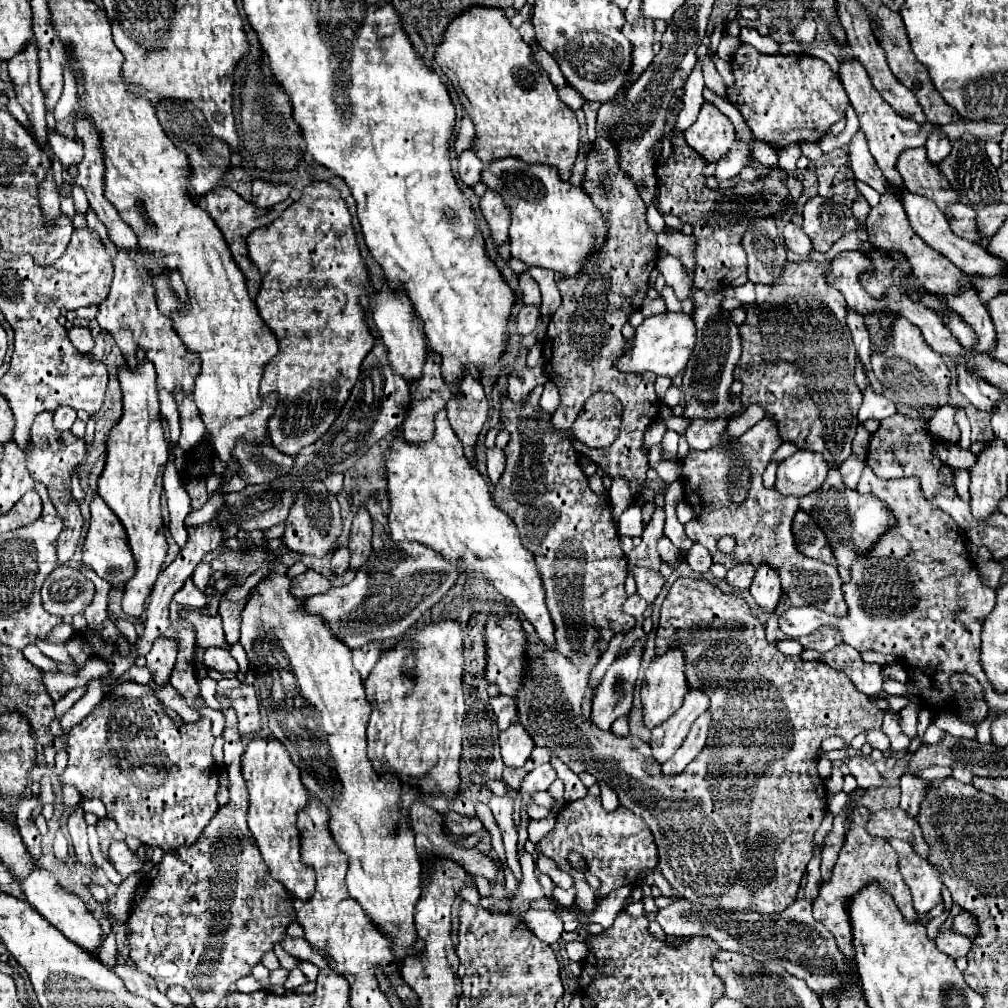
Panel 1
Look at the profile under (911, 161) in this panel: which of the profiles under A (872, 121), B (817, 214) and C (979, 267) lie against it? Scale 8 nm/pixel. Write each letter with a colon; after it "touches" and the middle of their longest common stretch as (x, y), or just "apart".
A: touches (897, 163)
B: apart
C: touches (926, 197)

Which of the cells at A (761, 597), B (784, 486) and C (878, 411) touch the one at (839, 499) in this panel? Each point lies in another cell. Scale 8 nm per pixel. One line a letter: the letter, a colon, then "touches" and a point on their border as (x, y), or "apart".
A: apart
B: touches (818, 487)
C: apart

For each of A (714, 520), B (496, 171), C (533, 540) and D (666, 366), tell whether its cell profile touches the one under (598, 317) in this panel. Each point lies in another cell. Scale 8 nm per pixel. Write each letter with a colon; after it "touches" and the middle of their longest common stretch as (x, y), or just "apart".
A: touches (647, 460)
B: touches (602, 243)
C: touches (553, 425)
D: touches (618, 357)

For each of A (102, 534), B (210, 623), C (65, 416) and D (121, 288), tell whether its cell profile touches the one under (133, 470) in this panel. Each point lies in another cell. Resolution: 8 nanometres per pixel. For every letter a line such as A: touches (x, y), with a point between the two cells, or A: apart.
A: touches (126, 534)
B: apart
C: apart
D: touches (154, 371)

